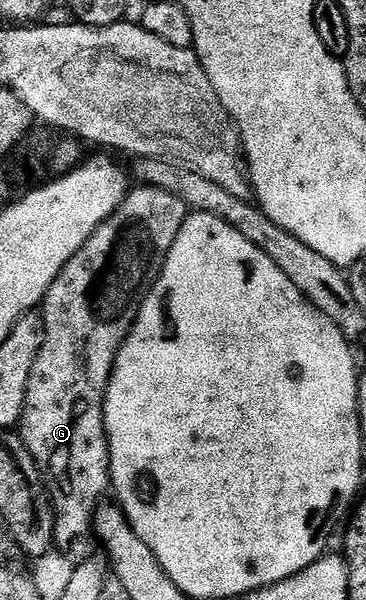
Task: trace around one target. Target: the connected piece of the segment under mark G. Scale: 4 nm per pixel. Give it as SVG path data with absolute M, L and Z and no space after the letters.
M131 187L113 214L90 235L80 250L76 250L64 270L60 270L42 299L42 345L28 378L20 435L46 482L46 492L54 508L55 545L74 544L85 532L87 535L94 523L94 511L105 497L102 495L111 491L110 447L106 437L106 415L102 409L106 403L106 388L120 346L134 325L150 287L158 281L158 273L187 215L187 206L180 202L180 198L159 188Z

